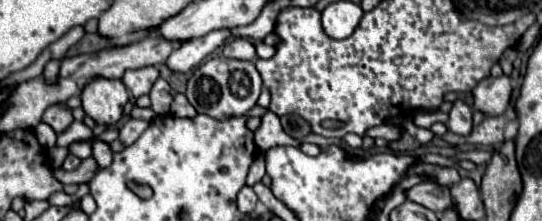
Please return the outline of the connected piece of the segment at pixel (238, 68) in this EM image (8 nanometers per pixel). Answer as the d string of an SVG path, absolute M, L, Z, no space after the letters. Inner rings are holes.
M210 58L200 64L186 84L186 98L196 108L198 114L206 114L216 120L226 120L246 114L256 106L262 90L262 78L250 60L230 60L230 58Z

